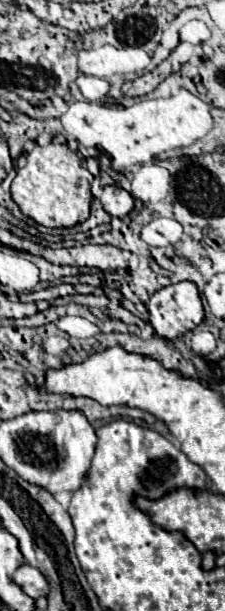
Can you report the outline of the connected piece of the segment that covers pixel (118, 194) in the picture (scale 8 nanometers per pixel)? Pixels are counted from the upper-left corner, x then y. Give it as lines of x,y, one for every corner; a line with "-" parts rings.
105,187
103,195
101,195
101,203
103,209
111,215
111,217
125,217
131,209
133,209
133,197
121,189
121,187

